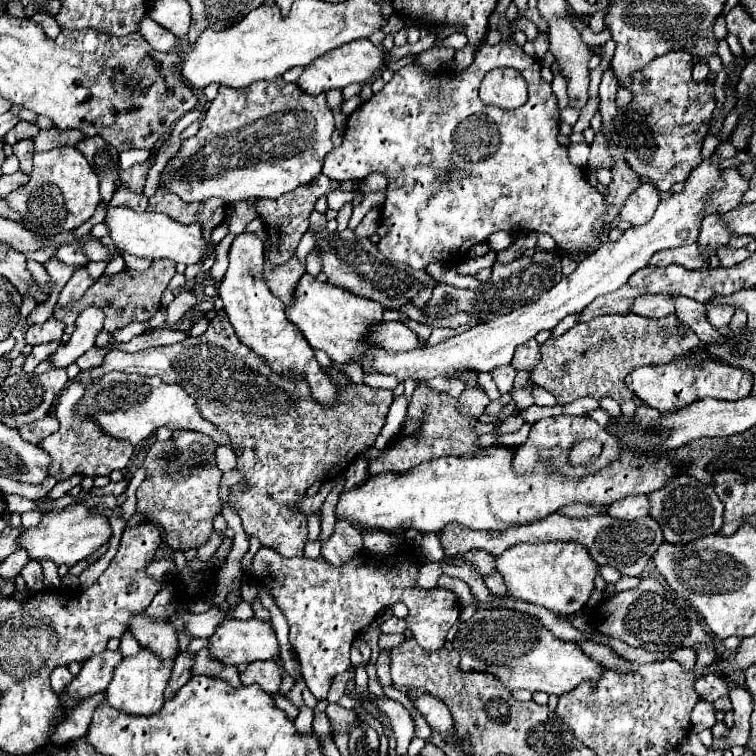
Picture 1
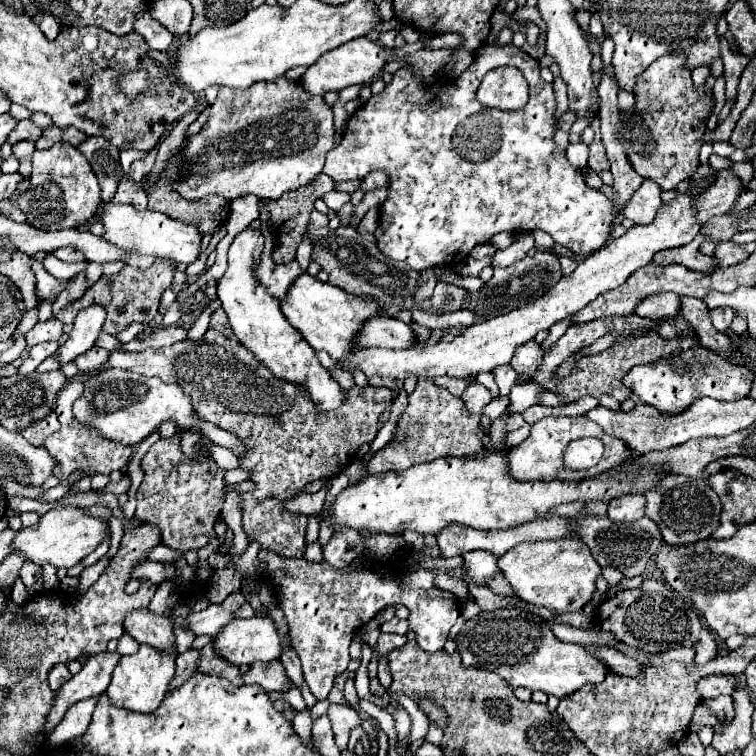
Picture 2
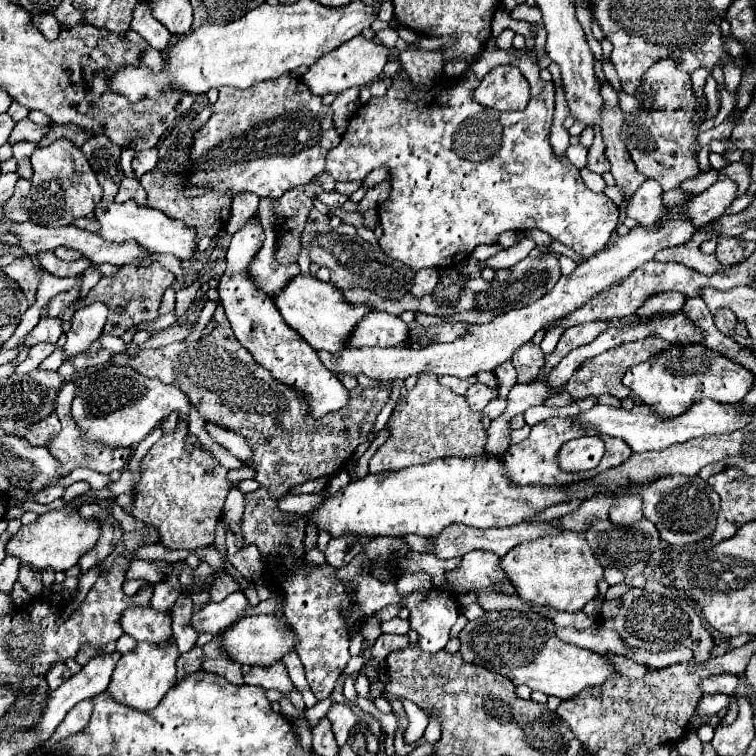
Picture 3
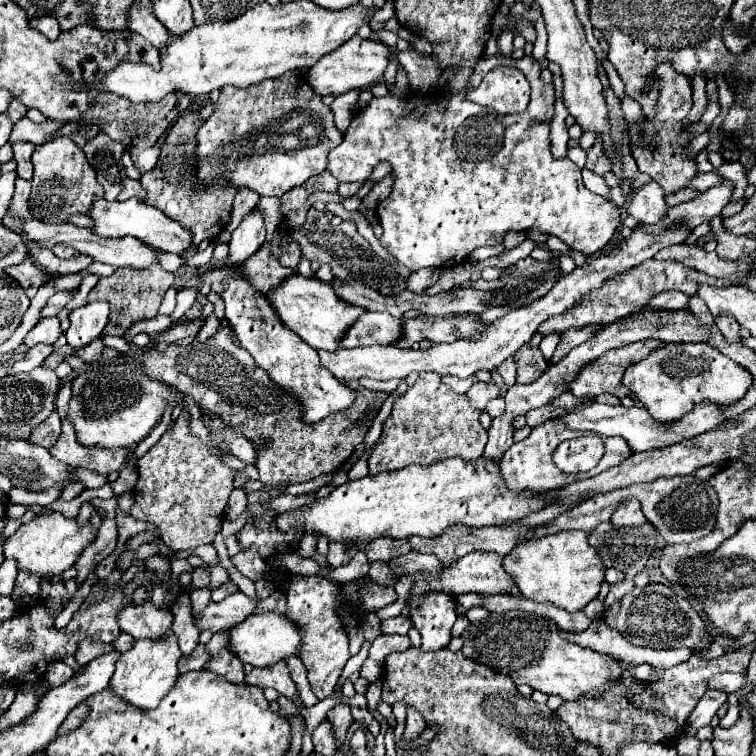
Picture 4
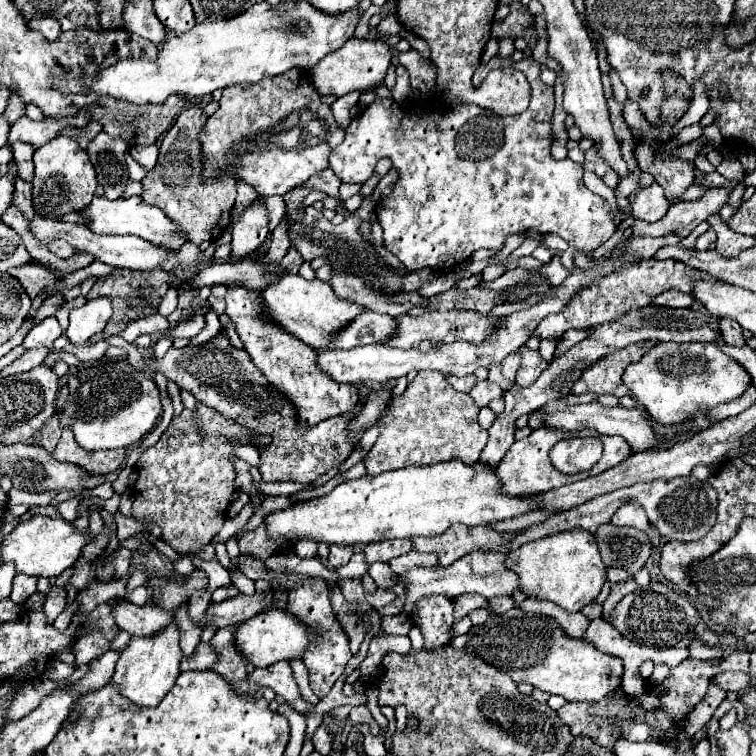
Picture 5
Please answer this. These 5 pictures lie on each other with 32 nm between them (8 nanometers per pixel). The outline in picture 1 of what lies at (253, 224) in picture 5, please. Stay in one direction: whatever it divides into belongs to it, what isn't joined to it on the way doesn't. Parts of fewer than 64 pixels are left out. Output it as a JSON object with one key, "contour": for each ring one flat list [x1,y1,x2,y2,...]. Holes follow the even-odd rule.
{"contour":[[242,232,234,238,228,258,230,258,230,266,220,282,218,296,224,302,224,312,230,318,230,324,234,326,234,332,240,338,240,342,246,344,250,350,254,350,272,368,272,372,288,378,292,376,304,380,308,378,312,398,324,408,334,408,340,398,336,384,332,382,330,374,316,362,314,350,304,340,302,332,296,330,296,326,290,324,290,320,286,318,284,304,270,294,268,286,262,280,264,240,258,238,256,234]]}

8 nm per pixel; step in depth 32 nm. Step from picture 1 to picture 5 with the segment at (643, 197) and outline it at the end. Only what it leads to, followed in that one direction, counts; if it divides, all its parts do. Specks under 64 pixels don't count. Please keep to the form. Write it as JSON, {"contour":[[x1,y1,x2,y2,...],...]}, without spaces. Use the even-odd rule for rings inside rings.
{"contour":[[652,184,652,186,640,188,636,192,630,208,632,208,630,214,634,218,642,218,646,222,656,222,656,220,660,220,668,212,670,202,666,200,664,190,658,184]]}

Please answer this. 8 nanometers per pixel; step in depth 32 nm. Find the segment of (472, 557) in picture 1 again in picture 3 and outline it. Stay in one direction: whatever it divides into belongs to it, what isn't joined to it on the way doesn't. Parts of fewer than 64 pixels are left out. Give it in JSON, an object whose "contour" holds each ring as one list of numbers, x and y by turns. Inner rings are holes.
{"contour":[[484,550,468,552,454,570,446,572,446,586,452,592,498,592,502,582,508,582,508,578,500,568,500,558]]}

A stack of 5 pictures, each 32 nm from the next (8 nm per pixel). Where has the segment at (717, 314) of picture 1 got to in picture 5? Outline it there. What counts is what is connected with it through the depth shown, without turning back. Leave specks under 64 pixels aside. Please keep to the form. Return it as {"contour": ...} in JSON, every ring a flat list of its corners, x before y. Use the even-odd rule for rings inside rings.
{"contour":[[722,318,720,320,720,332,722,332,722,336,724,336,724,342,728,344,728,346,746,346,746,338,742,336,742,328,740,328,740,324,736,324,734,320,730,320,730,318]]}

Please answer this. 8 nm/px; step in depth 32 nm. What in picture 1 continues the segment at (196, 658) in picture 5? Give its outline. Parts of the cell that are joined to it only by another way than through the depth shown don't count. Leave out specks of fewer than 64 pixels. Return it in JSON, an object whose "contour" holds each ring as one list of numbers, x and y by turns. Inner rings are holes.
{"contour":[[180,652,180,654,176,656,172,680,168,682,168,686,166,686,166,690,164,690,164,696,166,696,166,698,170,698,176,690,180,690,180,688,192,678,194,656,196,656,196,654,190,654,190,652]]}

